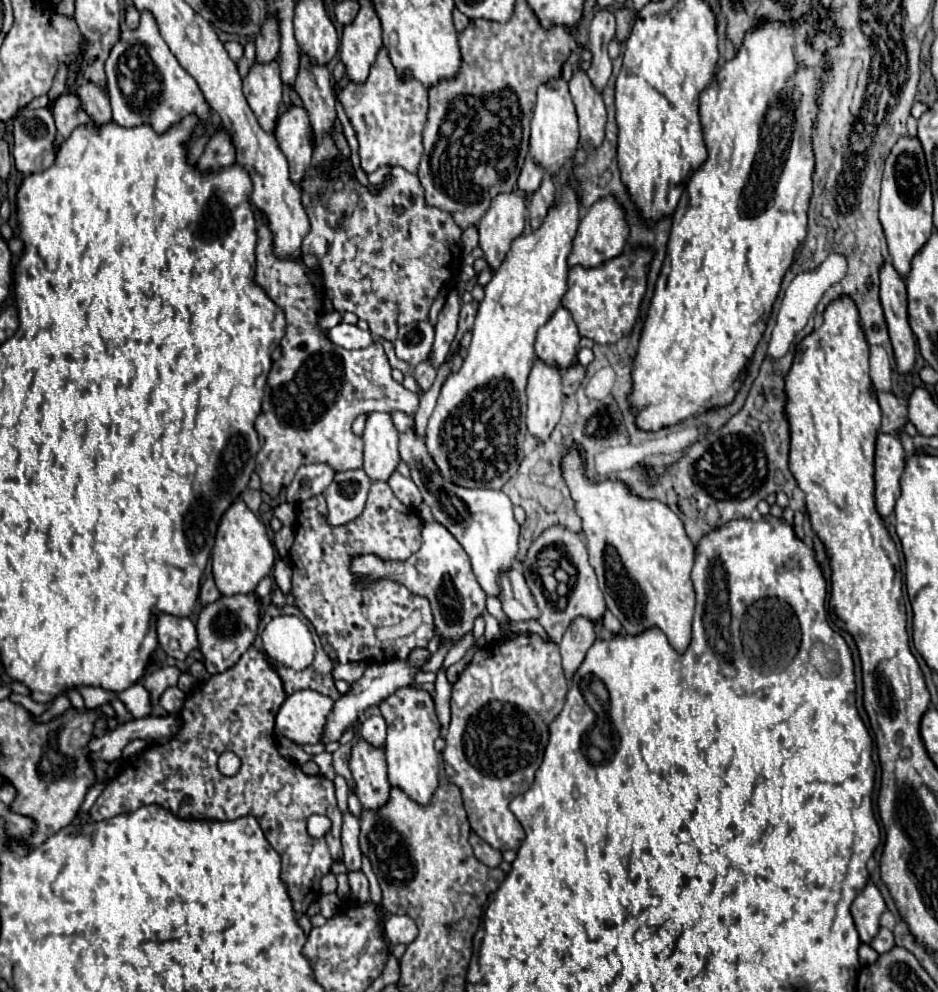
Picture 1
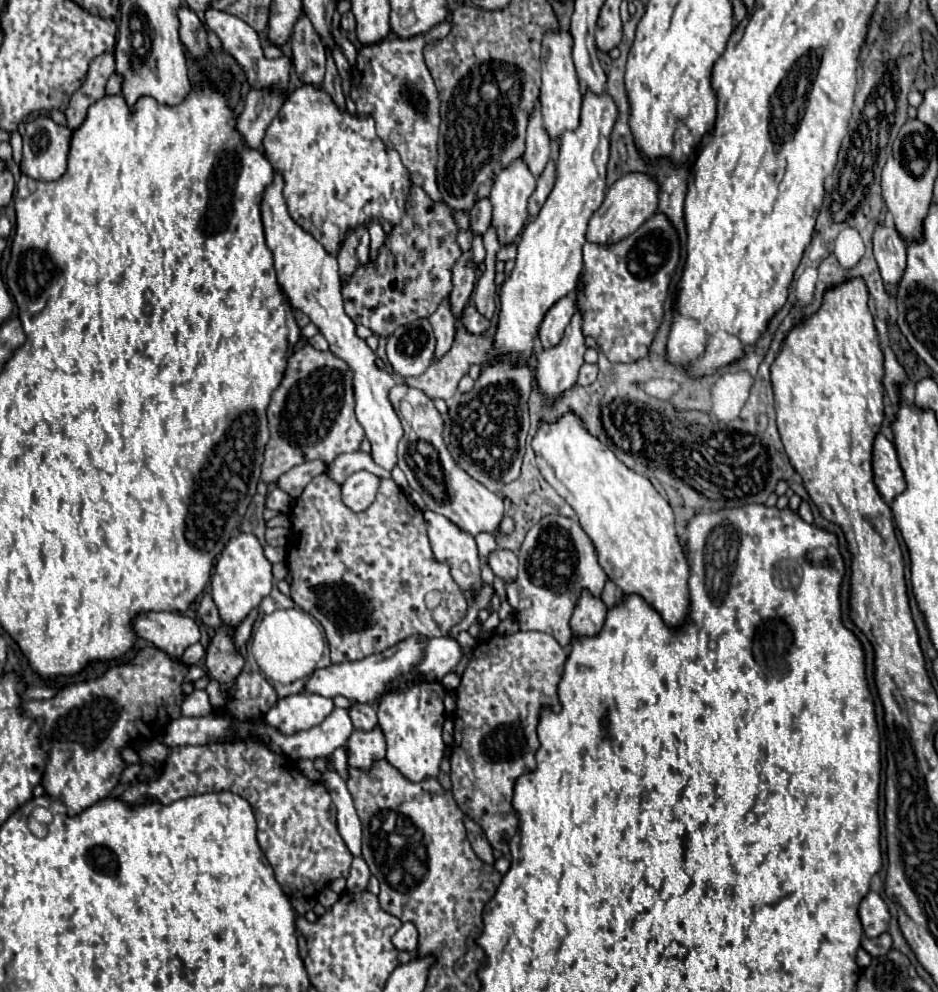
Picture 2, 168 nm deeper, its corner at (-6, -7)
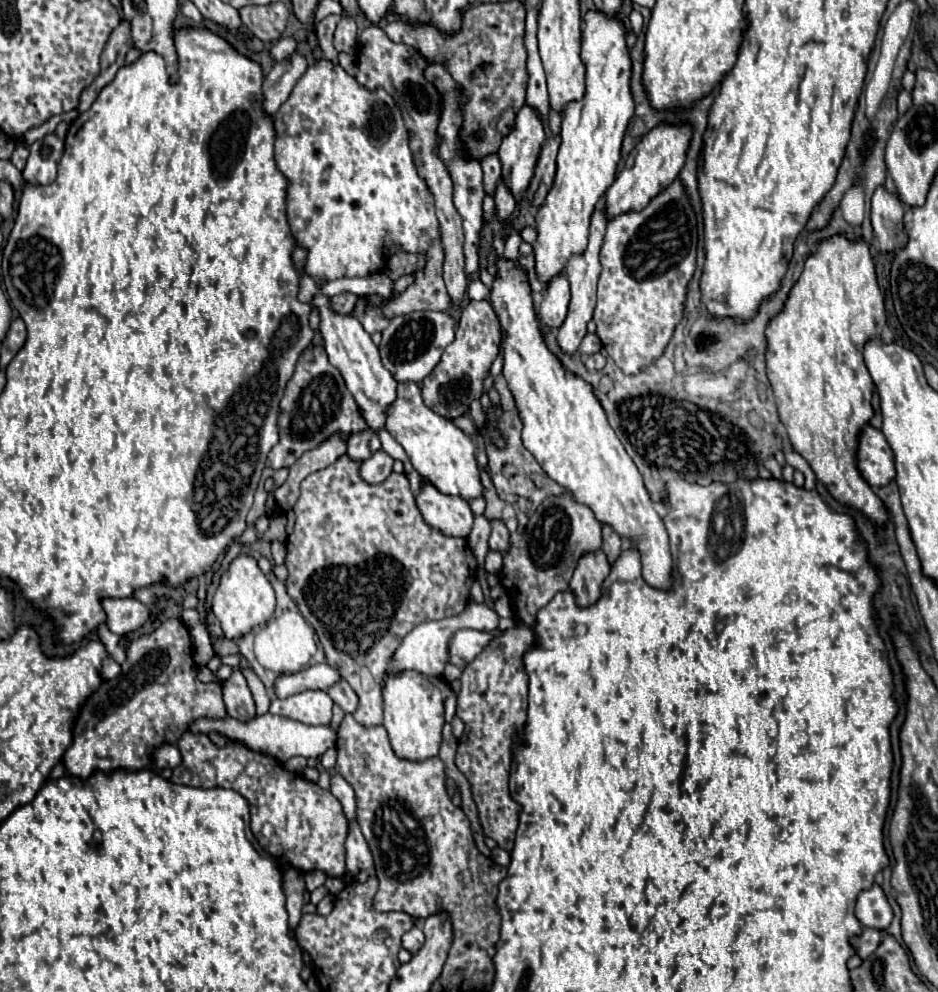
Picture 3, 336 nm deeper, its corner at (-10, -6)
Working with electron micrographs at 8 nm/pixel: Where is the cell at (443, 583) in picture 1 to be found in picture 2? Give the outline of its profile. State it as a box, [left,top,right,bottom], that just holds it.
[423,511,481,601]

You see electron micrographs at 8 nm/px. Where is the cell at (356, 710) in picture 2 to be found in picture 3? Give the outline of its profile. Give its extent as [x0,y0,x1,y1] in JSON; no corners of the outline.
[327,680,359,714]

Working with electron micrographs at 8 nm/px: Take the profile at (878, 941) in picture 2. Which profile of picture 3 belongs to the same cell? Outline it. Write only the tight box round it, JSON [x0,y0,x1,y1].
[851,928,881,958]

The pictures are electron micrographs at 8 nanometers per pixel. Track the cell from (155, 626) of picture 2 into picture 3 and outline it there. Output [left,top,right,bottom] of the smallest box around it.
[103,598,151,636]

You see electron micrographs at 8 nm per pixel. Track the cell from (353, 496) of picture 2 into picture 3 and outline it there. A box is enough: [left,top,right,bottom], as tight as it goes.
[359,450,393,484]

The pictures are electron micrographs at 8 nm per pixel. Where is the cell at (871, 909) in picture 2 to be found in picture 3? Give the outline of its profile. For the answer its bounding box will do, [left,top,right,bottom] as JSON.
[855,884,893,930]

